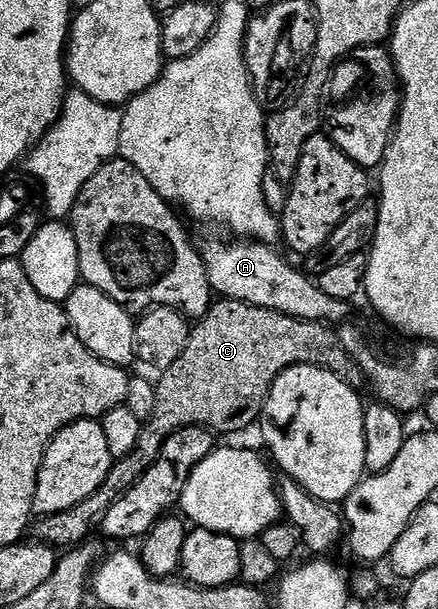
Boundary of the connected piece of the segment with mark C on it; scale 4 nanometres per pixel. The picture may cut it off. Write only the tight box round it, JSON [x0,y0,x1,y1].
[31,300,366,548]

